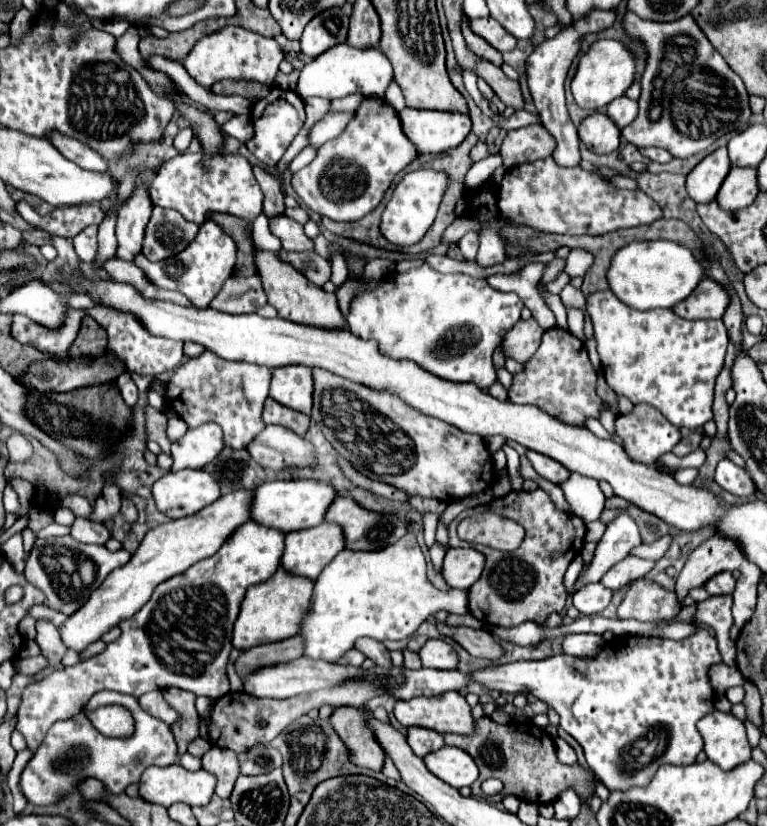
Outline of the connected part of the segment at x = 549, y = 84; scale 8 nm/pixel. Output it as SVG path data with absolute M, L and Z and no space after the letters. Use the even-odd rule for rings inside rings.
M592 9L586 17L574 21L570 27L566 27L562 33L558 33L554 39L546 39L540 47L534 49L534 53L528 57L526 71L528 71L528 87L534 97L538 115L542 119L542 125L550 129L552 137L556 139L556 151L554 151L554 161L562 167L574 167L580 163L580 149L578 149L578 133L574 123L568 117L566 111L566 101L564 101L564 81L570 71L570 65L574 57L580 53L580 45L584 35L588 33L600 33L608 27L612 27L616 21L616 11L604 11L604 9Z

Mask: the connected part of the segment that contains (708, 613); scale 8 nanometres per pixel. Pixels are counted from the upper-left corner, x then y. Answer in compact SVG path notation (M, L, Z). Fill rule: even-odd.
M720 595L698 603L694 613L694 623L708 623L714 629L718 649L726 665L736 663L736 647L734 641L730 639L730 627L732 627L730 609L732 609L732 597Z

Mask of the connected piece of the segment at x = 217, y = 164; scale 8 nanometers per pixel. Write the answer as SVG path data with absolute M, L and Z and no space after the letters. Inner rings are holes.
M202 151L198 153L178 153L176 157L168 159L160 171L156 173L156 177L150 183L150 199L154 205L164 207L164 209L176 209L178 213L182 213L182 217L186 221L192 221L196 225L202 225L204 221L208 221L210 213L230 213L248 221L254 221L260 213L262 213L262 191L260 185L252 173L252 165L248 163L246 157L242 155L232 155L232 153L216 153L216 155L204 155Z

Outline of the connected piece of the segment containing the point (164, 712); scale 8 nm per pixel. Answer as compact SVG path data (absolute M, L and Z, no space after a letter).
M160 691L144 693L138 701L140 701L140 705L142 705L142 709L144 709L146 713L150 713L150 715L154 715L154 717L160 717L160 719L162 719L164 723L168 723L168 725L172 725L172 723L176 723L176 721L180 719L180 713L174 711L174 709L164 701L164 697L162 697Z

